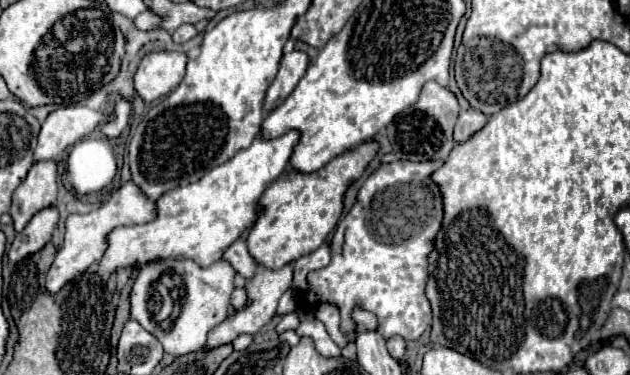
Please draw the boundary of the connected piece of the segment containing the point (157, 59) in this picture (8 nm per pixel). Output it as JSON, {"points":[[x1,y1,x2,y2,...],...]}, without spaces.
{"points":[[157,51,143,57,135,73,135,89,145,103,171,93,183,79,187,53]]}

